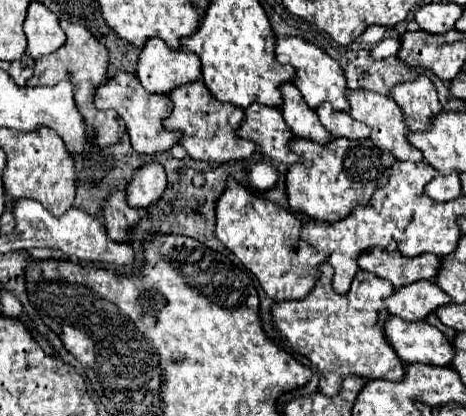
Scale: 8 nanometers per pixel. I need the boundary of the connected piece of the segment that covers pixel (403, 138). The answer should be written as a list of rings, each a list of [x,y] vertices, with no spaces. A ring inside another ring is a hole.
[[[348,89],[348,101],[350,101],[350,115],[356,121],[362,121],[372,127],[370,139],[378,149],[390,151],[398,161],[422,161],[422,153],[414,149],[408,141],[408,127],[404,125],[402,109],[394,103],[392,97],[378,95],[372,91],[350,91]]]

